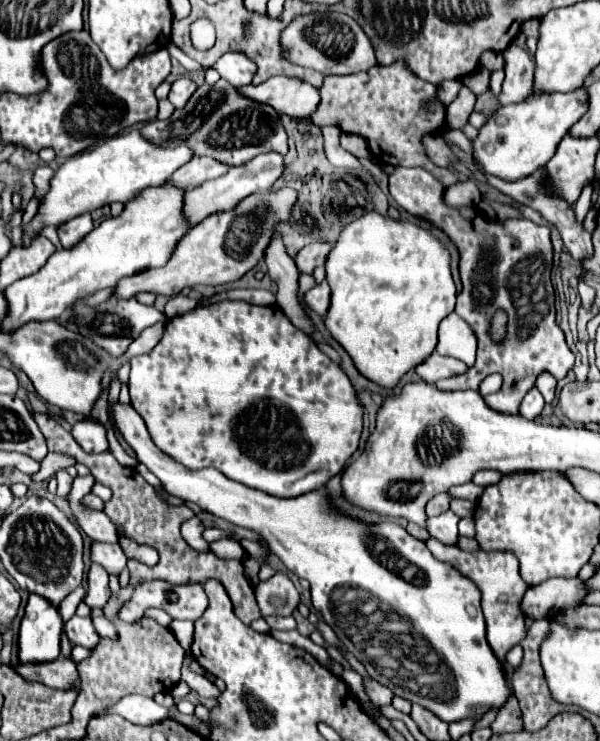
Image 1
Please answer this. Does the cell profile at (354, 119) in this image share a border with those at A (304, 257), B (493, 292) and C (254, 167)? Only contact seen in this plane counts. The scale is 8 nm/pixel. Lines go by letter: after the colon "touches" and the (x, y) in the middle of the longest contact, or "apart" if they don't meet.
A: apart
B: touches (424, 169)
C: apart

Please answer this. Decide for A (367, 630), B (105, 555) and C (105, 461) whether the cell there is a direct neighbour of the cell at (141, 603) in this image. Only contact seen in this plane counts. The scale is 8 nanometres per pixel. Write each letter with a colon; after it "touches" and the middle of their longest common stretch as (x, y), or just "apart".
A: apart
B: apart
C: touches (149, 581)

